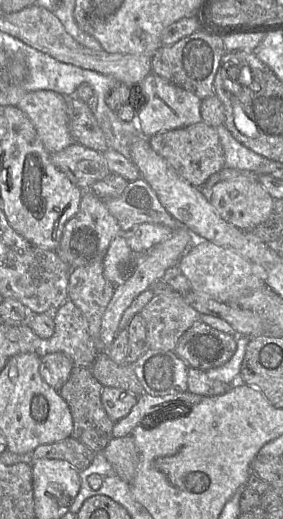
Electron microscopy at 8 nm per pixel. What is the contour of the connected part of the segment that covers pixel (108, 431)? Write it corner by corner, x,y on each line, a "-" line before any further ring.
74,366
68,380
59,390
59,394
69,406
73,418
71,436
95,453
103,452
113,438
112,429
115,423
109,418
102,405
102,388
103,386
94,378
90,368

